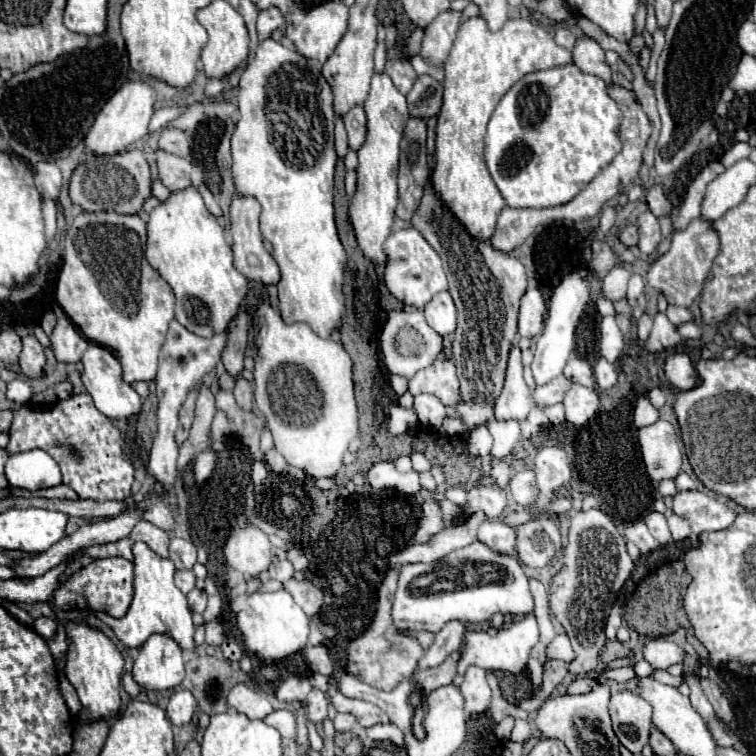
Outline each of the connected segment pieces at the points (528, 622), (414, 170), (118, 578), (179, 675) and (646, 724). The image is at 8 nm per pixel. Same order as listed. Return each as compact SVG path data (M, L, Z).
M526 615L524 619L516 619L510 627L504 627L502 631L490 635L486 631L476 631L468 633L464 637L464 647L462 647L462 659L458 663L458 673L464 673L466 667L478 665L478 663L488 663L488 671L506 671L506 673L520 673L526 669L528 657L532 647L538 643L538 623L534 615Z
M408 119L404 137L400 143L400 169L398 169L398 191L400 201L396 215L402 221L410 221L412 213L418 209L418 199L422 199L422 187L430 175L428 155L426 155L426 123L422 119Z
M122 557L94 559L90 565L74 573L66 583L58 585L52 593L52 605L62 611L82 609L82 611L102 611L112 617L126 615L130 601L134 597L134 565Z
M152 635L140 647L132 675L134 681L146 691L178 687L184 679L182 649L168 635Z
M618 691L610 697L610 717L612 727L620 743L638 755L648 743L652 727L652 707L634 691Z

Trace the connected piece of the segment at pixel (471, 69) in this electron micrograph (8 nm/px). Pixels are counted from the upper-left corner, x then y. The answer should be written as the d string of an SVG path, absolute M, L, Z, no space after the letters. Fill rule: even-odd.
M472 17L458 27L454 47L446 59L444 101L436 125L436 159L430 175L438 199L478 241L490 241L504 199L484 163L484 135L488 119L502 95L526 73L570 65L572 53L558 47L552 35L530 19L512 19L500 31L490 31L486 21Z

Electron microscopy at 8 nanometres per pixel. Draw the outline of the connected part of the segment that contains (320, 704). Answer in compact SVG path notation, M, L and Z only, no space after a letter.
M312 689L306 703L308 703L308 721L312 725L324 723L324 719L328 719L328 701L322 691Z

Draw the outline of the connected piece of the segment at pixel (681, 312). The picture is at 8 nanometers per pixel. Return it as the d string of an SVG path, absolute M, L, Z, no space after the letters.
M668 305L666 317L668 317L674 325L682 325L682 323L686 323L686 321L692 321L692 313L690 313L688 309L680 309L680 307L674 307L674 305Z

